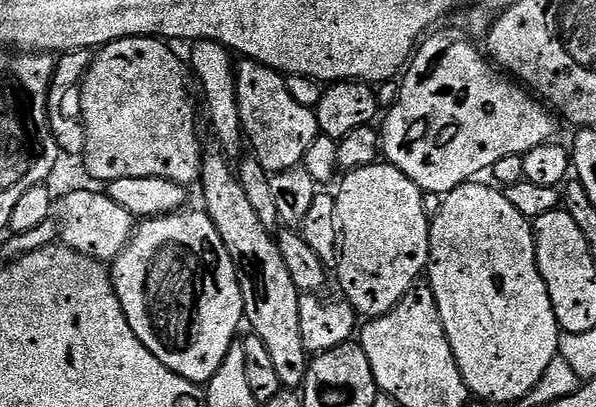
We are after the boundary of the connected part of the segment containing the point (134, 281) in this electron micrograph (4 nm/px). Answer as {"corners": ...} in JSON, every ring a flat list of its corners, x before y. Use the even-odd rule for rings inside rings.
{"corners":[[182,210,171,216,145,218,133,229,129,244,111,264,113,289,123,306,123,314,131,330,175,374,187,378,198,386,208,385,210,378,223,366,223,358,238,339,237,331,243,328,245,303,231,254,215,230,209,213,204,210]]}

